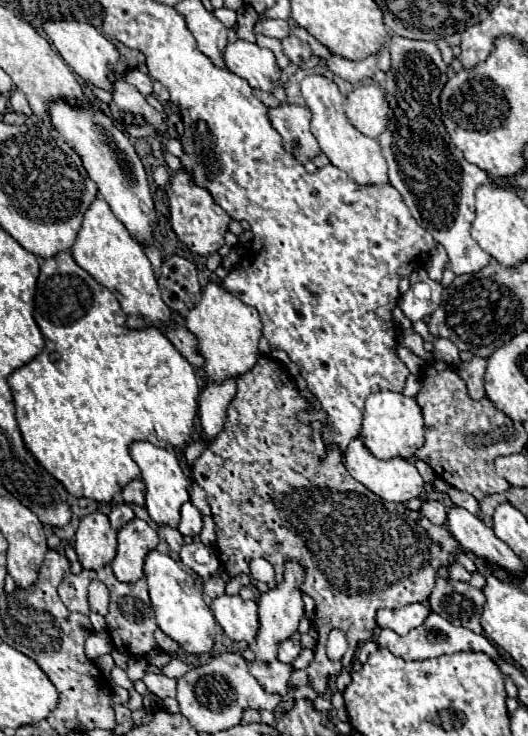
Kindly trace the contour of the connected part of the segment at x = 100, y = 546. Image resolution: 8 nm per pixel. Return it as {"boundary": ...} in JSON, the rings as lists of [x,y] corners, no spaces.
{"boundary":[[[93,512],[81,520],[75,532],[75,552],[85,570],[97,572],[113,562],[117,552],[117,536],[105,514]]]}

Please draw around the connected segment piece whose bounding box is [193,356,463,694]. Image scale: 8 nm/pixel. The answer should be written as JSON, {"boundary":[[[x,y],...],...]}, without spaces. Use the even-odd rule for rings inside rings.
{"boundary":[[[261,356],[253,370],[237,378],[237,394],[227,408],[223,432],[215,436],[205,452],[193,462],[193,480],[207,494],[217,534],[215,552],[227,576],[251,576],[249,562],[253,558],[271,562],[277,582],[283,578],[283,562],[287,558],[293,558],[305,568],[301,590],[315,600],[313,622],[319,640],[315,646],[315,660],[305,670],[293,670],[289,686],[311,686],[317,694],[323,694],[329,686],[329,678],[337,676],[343,668],[341,662],[331,662],[325,654],[329,632],[333,628],[343,630],[349,642],[345,656],[353,656],[357,644],[373,638],[375,612],[379,608],[393,610],[411,602],[427,602],[437,578],[437,568],[453,564],[453,554],[463,548],[443,526],[431,524],[421,512],[413,512],[403,504],[385,502],[357,480],[351,480],[339,452],[325,448],[321,440],[323,424],[301,424],[297,420],[297,412],[301,410],[311,410],[311,406],[305,398],[299,398],[287,370],[279,362]]]}

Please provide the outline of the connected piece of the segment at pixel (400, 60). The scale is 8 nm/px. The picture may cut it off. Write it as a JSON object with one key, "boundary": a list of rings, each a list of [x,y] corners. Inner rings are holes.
{"boundary":[[[391,36],[387,48],[391,52],[391,70],[385,72],[389,120],[387,128],[379,134],[379,144],[389,164],[391,186],[403,196],[419,226],[447,250],[455,274],[479,272],[479,268],[489,264],[491,256],[469,234],[475,220],[475,188],[495,182],[479,166],[467,162],[463,152],[451,144],[439,116],[439,92],[447,84],[449,66],[443,62],[435,42]]]}

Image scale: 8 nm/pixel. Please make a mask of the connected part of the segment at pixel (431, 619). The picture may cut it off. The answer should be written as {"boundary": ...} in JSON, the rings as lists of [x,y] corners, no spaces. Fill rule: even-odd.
{"boundary":[[[433,612],[427,616],[427,620],[419,628],[413,628],[407,636],[397,636],[391,630],[381,630],[381,638],[377,636],[377,644],[389,648],[395,656],[399,656],[403,660],[429,660],[429,658],[437,658],[441,654],[455,654],[455,652],[461,652],[461,650],[485,652],[489,658],[497,658],[495,646],[483,634],[475,634],[467,628],[453,626],[451,622],[447,622],[445,618],[441,618]]]}

